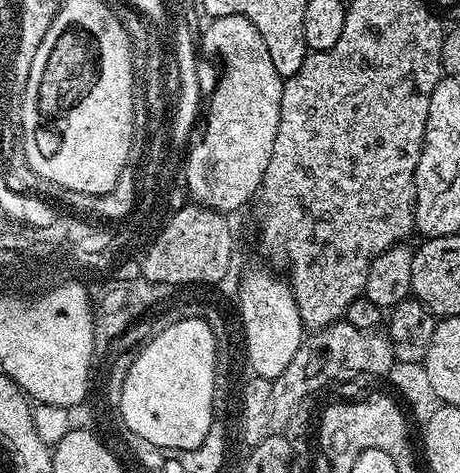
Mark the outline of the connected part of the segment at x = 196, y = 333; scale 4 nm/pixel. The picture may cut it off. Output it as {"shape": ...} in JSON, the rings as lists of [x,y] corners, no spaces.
{"shape":[[[180,323],[170,328],[138,359],[132,374],[128,374],[123,381],[120,422],[125,423],[131,434],[138,435],[142,444],[150,443],[164,450],[166,447],[169,453],[201,446],[212,425],[212,390],[215,389],[212,367],[212,336],[204,324]]]}

